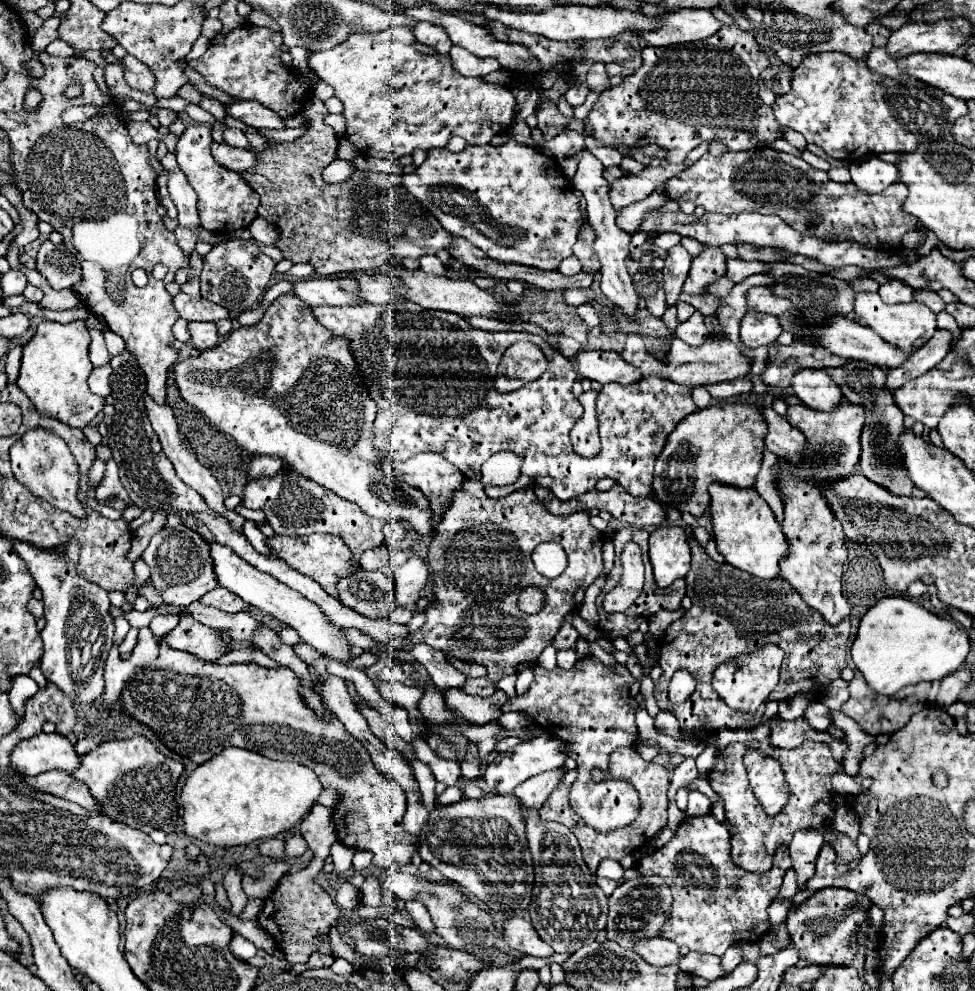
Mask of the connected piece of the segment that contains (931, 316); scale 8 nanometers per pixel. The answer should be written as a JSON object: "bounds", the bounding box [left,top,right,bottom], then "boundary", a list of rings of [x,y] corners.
{"bounds":[854,292,936,352],"boundary":[[[858,292],[854,296],[854,314],[856,314],[856,322],[870,326],[878,336],[882,336],[886,342],[902,348],[904,352],[920,348],[924,342],[928,342],[932,338],[932,334],[936,330],[936,314],[926,304],[920,304],[920,302],[884,304],[878,292]]]}

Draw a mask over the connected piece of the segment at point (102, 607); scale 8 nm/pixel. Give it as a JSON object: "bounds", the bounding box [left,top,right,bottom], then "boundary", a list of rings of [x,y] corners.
{"bounds":[8,536,114,706],"boundary":[[[66,536],[66,542],[56,548],[36,548],[34,544],[26,544],[24,540],[12,540],[12,538],[8,538],[8,540],[12,542],[12,548],[16,550],[16,554],[26,562],[34,582],[38,584],[38,588],[42,590],[42,596],[44,596],[42,600],[44,600],[46,626],[42,630],[42,642],[44,642],[42,672],[44,672],[46,680],[56,684],[64,692],[68,692],[68,696],[72,696],[76,706],[86,706],[86,704],[96,702],[104,692],[102,670],[104,670],[104,660],[108,656],[108,650],[112,648],[114,618],[110,614],[108,592],[104,588],[88,582],[80,574],[76,574],[76,564],[80,558],[80,548],[82,548],[80,540],[76,540],[74,536]]]}

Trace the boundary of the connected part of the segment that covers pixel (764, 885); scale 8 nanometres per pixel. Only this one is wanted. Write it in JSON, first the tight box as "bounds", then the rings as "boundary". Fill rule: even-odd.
{"bounds":[638,814,792,956],"boundary":[[[706,814],[702,818],[686,818],[666,846],[654,850],[652,856],[646,856],[646,858],[638,860],[638,868],[640,868],[642,874],[660,874],[660,876],[664,876],[666,884],[672,888],[674,908],[672,908],[672,916],[670,916],[668,924],[664,926],[662,936],[668,938],[668,940],[672,940],[672,942],[676,942],[676,944],[684,944],[690,950],[722,956],[732,944],[736,944],[740,940],[754,942],[754,940],[762,938],[764,924],[768,924],[768,912],[766,912],[766,908],[770,906],[770,900],[778,896],[784,872],[788,868],[792,868],[792,860],[790,860],[788,848],[782,846],[774,854],[772,868],[768,872],[764,872],[764,874],[748,872],[748,870],[732,864],[730,836],[728,836],[726,824],[718,822],[714,818],[714,814]],[[728,886],[738,888],[732,894],[732,898],[726,898],[726,888]]]}

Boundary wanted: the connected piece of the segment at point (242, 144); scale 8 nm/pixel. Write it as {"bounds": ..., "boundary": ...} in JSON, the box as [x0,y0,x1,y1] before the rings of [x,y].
{"bounds":[224,128,250,148],"boundary":[[[226,128],[224,130],[224,142],[234,146],[234,148],[250,148],[250,142],[248,142],[246,134],[238,128]]]}

